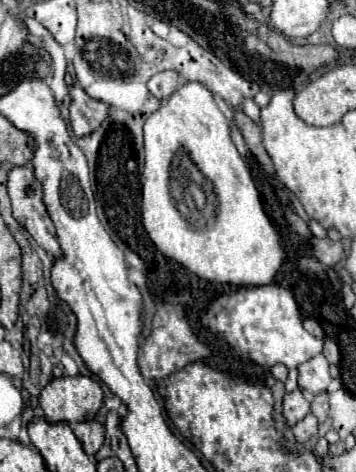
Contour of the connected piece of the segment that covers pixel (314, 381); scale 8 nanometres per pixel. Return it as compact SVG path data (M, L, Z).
M318 354L312 360L298 366L298 386L306 394L320 394L330 384L332 376L328 372L328 360Z

